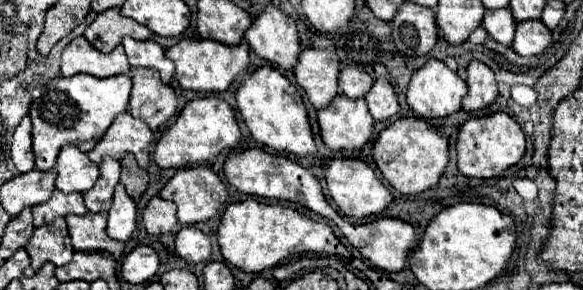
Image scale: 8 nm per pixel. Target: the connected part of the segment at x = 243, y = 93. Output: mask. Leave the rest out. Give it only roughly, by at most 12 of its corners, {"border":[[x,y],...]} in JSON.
{"border":[[264,65],[242,81],[238,111],[276,151],[316,153],[296,87]]}

